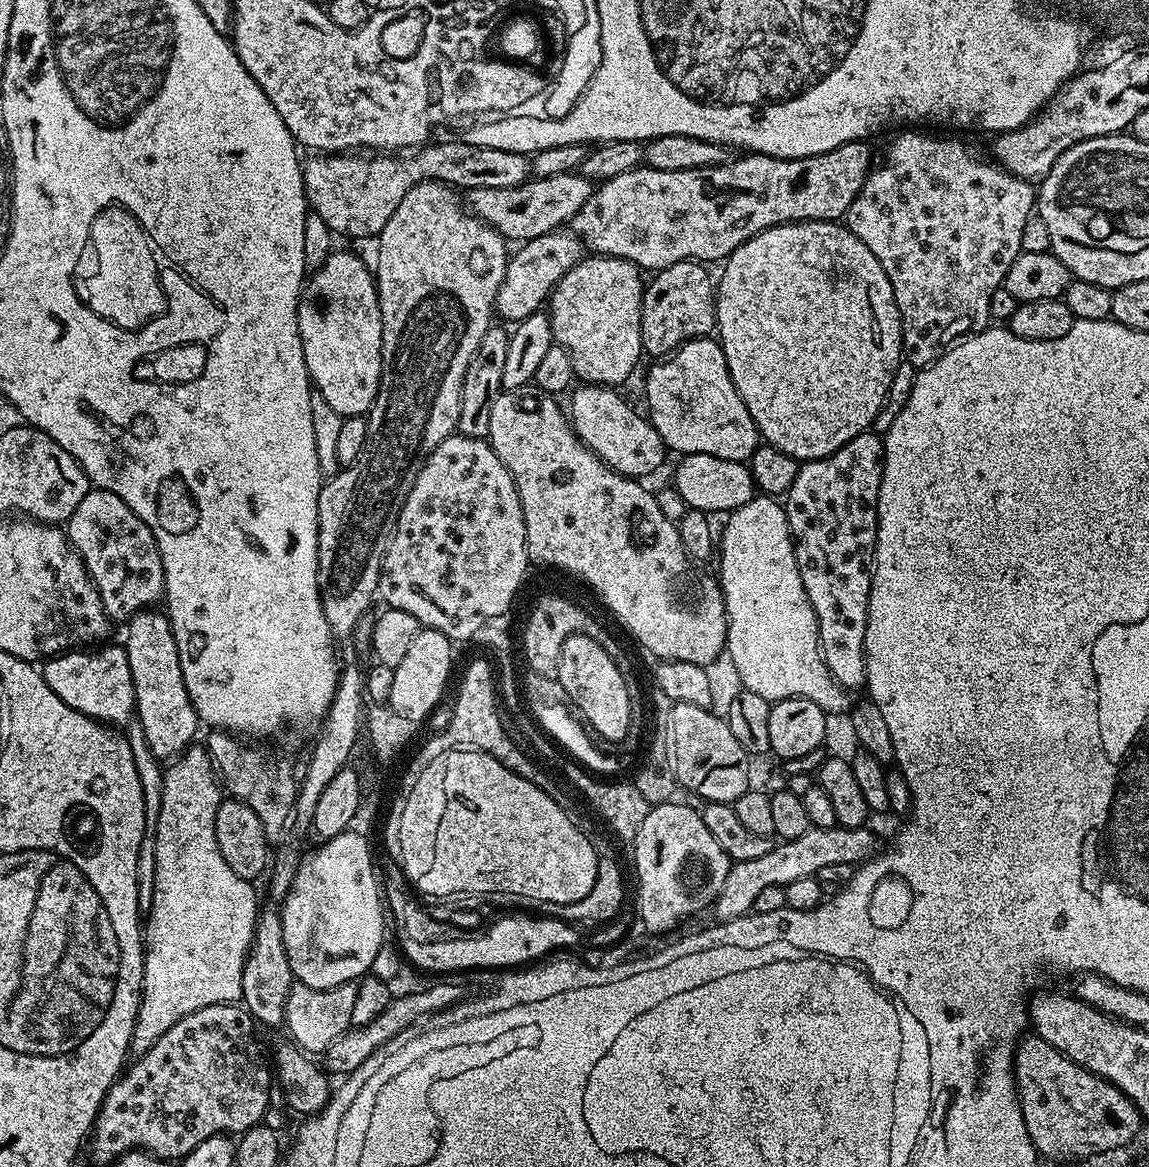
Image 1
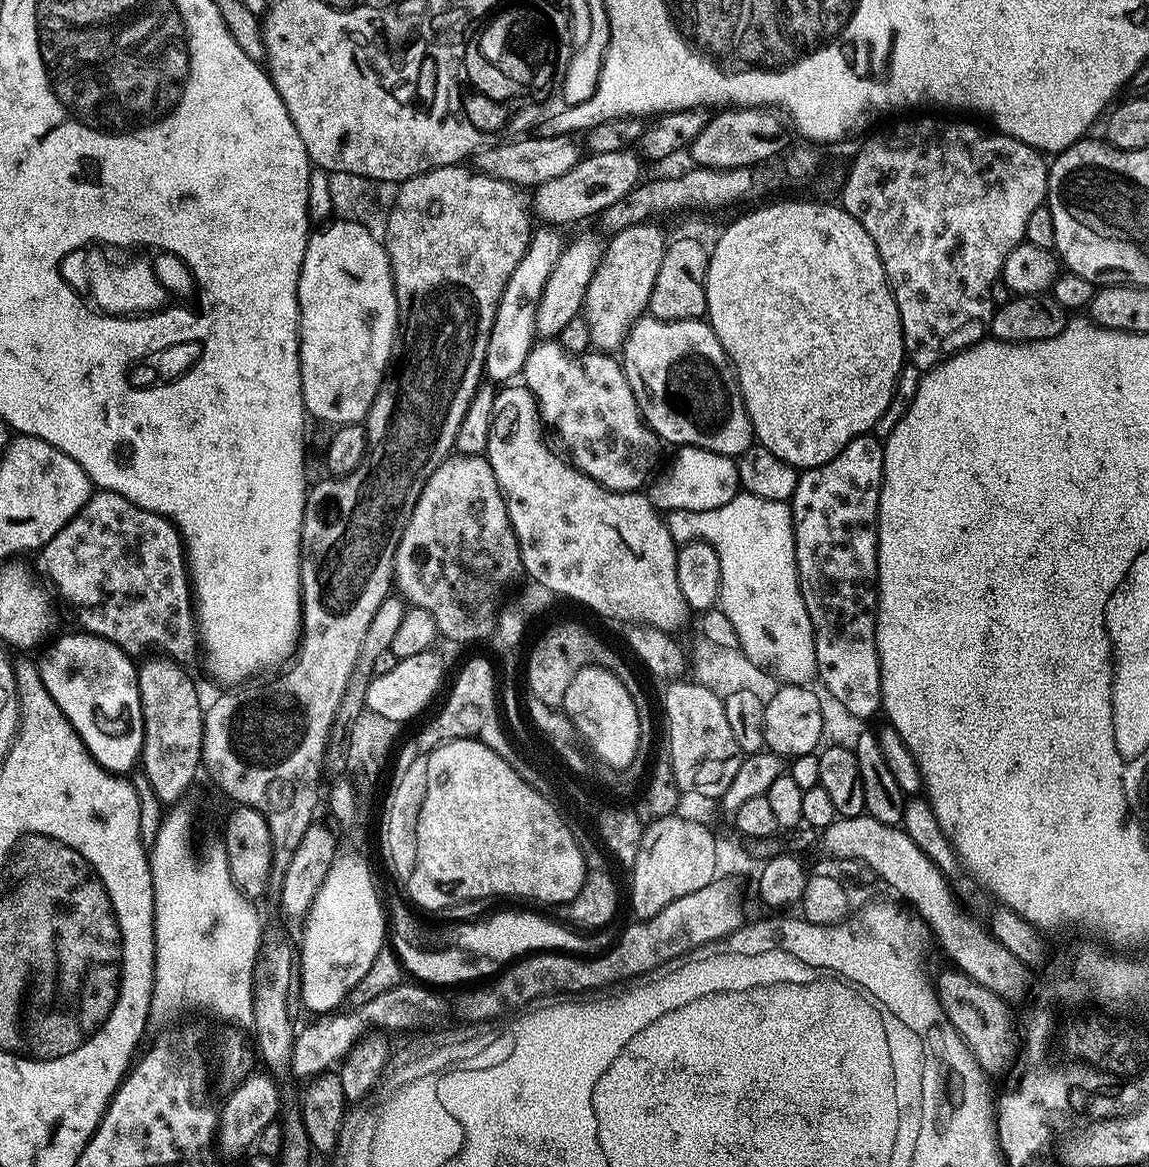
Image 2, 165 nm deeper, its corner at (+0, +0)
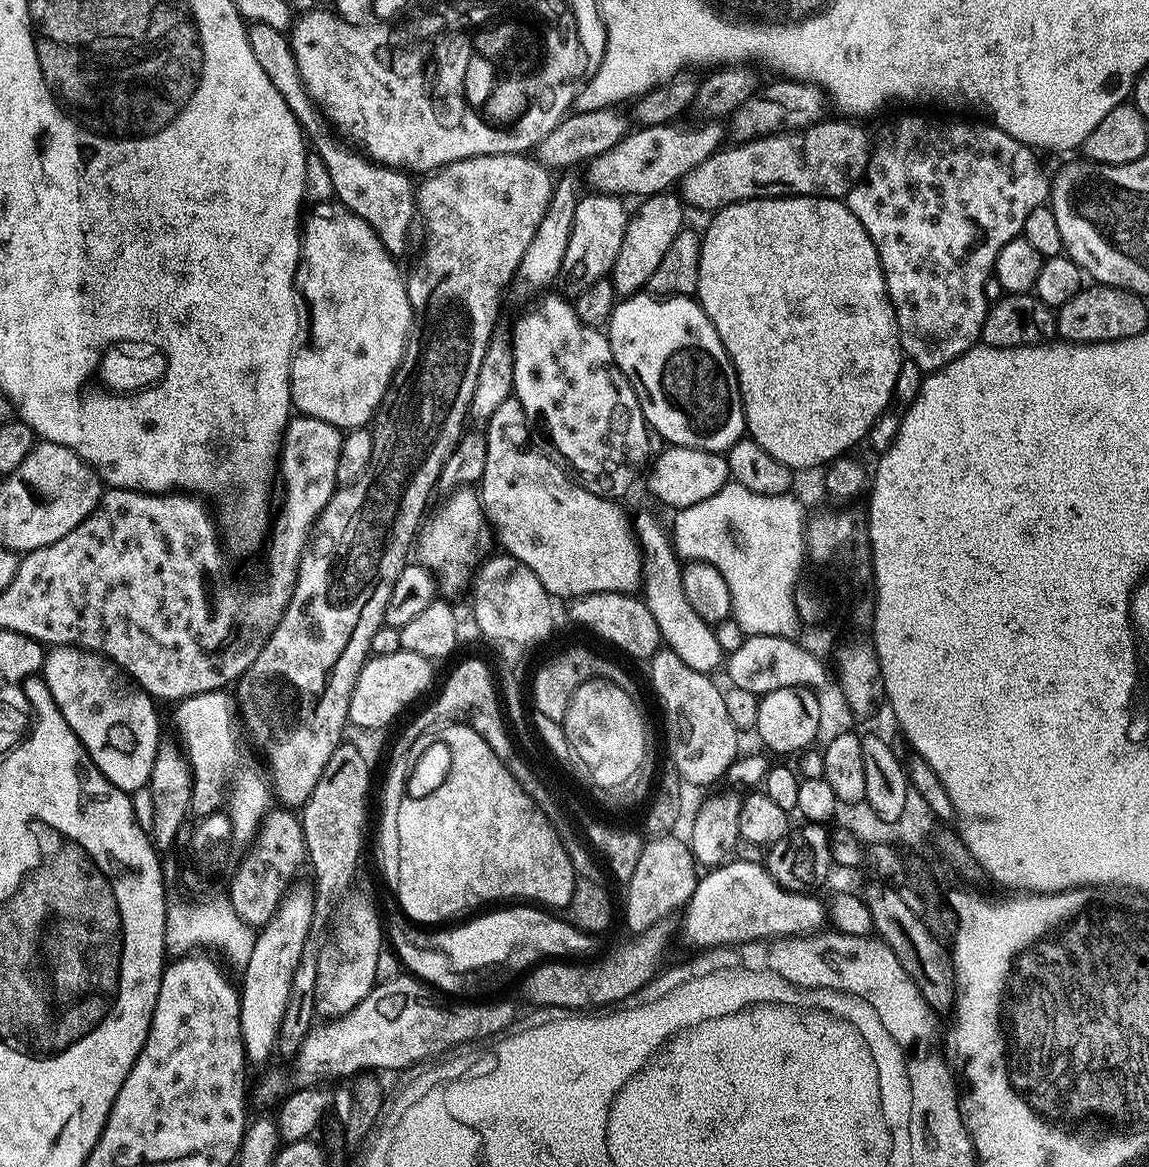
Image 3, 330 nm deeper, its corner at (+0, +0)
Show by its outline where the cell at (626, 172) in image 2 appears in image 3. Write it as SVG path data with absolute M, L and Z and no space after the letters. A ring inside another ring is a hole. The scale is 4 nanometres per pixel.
M671 122L656 127L637 127L601 156L593 156L588 166L591 167L586 170L592 188L612 194L626 192L630 196L636 196L635 198L643 198L656 192L669 191L675 180L676 183L683 181L687 172L706 162L706 158L717 151L716 139L720 132L716 128L692 128L687 132L678 125L679 123Z

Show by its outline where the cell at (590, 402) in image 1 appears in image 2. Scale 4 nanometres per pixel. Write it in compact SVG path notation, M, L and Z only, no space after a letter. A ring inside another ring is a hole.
M540 342L532 348L522 371L523 387L536 397L536 406L545 425L553 424L566 447L572 451L571 463L594 482L611 492L635 492L643 489L648 475L656 468L662 441L645 422L640 407L628 385L621 361L608 354L592 350L575 358L556 342Z

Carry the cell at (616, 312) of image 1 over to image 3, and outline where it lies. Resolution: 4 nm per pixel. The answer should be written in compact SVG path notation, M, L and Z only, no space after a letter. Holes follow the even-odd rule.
M675 191L656 192L652 196L643 197L640 204L629 215L626 234L622 238L622 246L618 250L618 258L612 263L610 279L620 294L635 294L647 285L648 279L658 270L666 250L670 250L670 242L678 238L680 229L685 227L684 208L686 204Z

